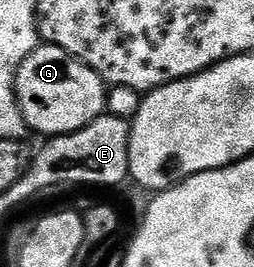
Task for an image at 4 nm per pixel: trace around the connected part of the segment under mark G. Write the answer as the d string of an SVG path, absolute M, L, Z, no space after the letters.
M39 45L23 61L23 65L17 71L17 104L21 110L21 116L25 119L26 128L30 132L38 131L41 137L55 135L69 135L72 131L83 129L91 121L95 121L101 115L106 114L105 96L107 84L91 68L81 63L74 55L69 55L63 49Z

